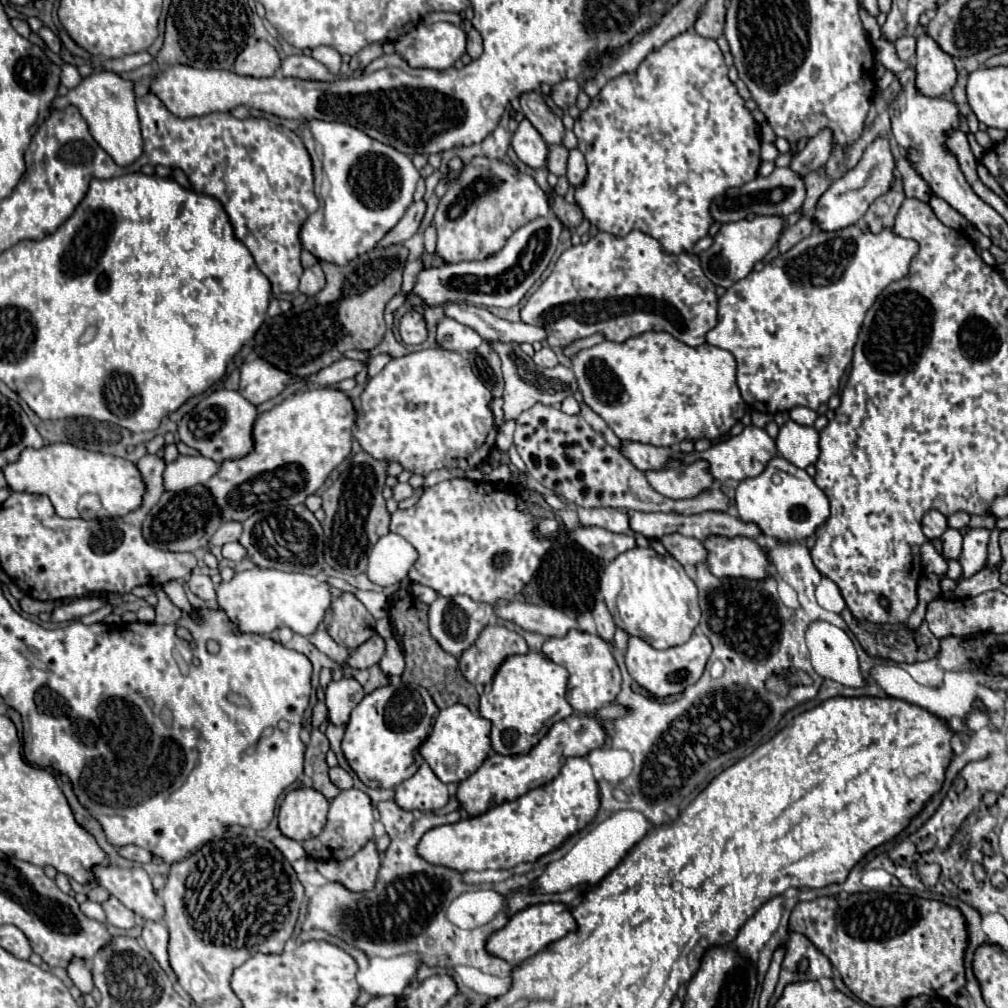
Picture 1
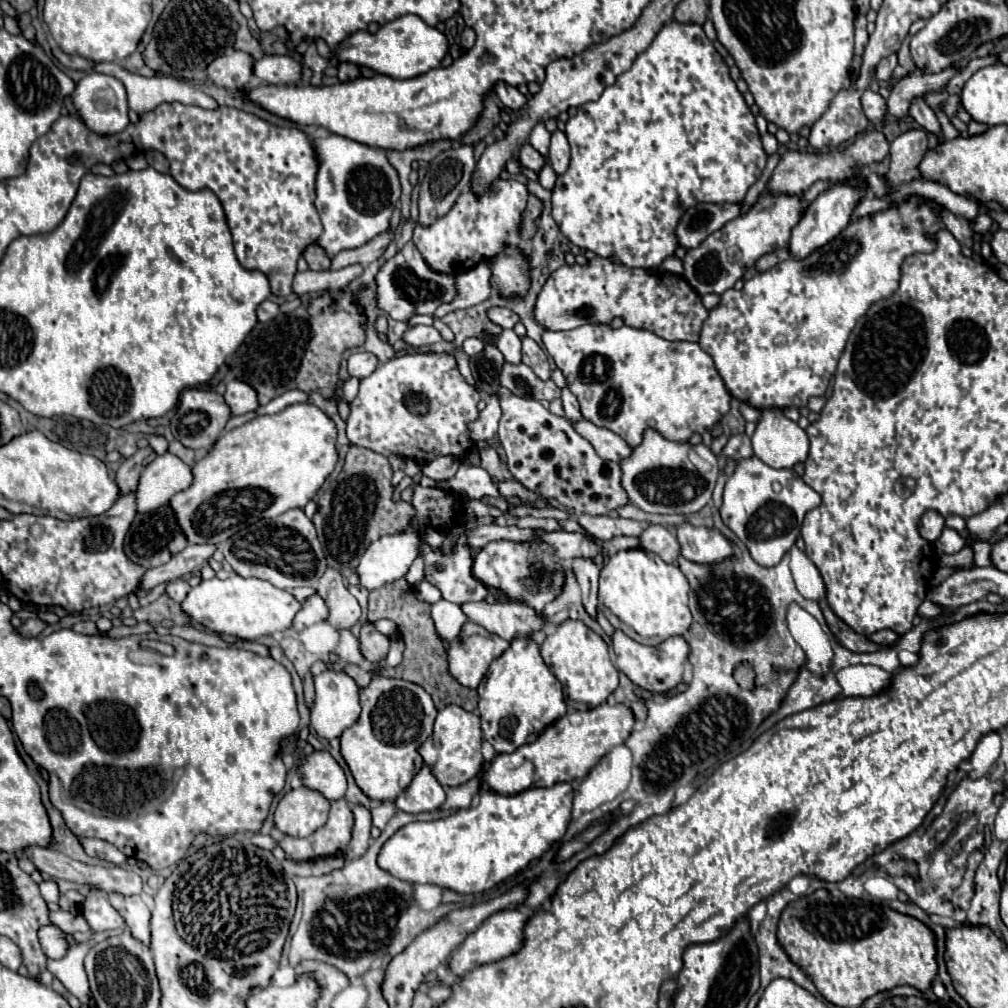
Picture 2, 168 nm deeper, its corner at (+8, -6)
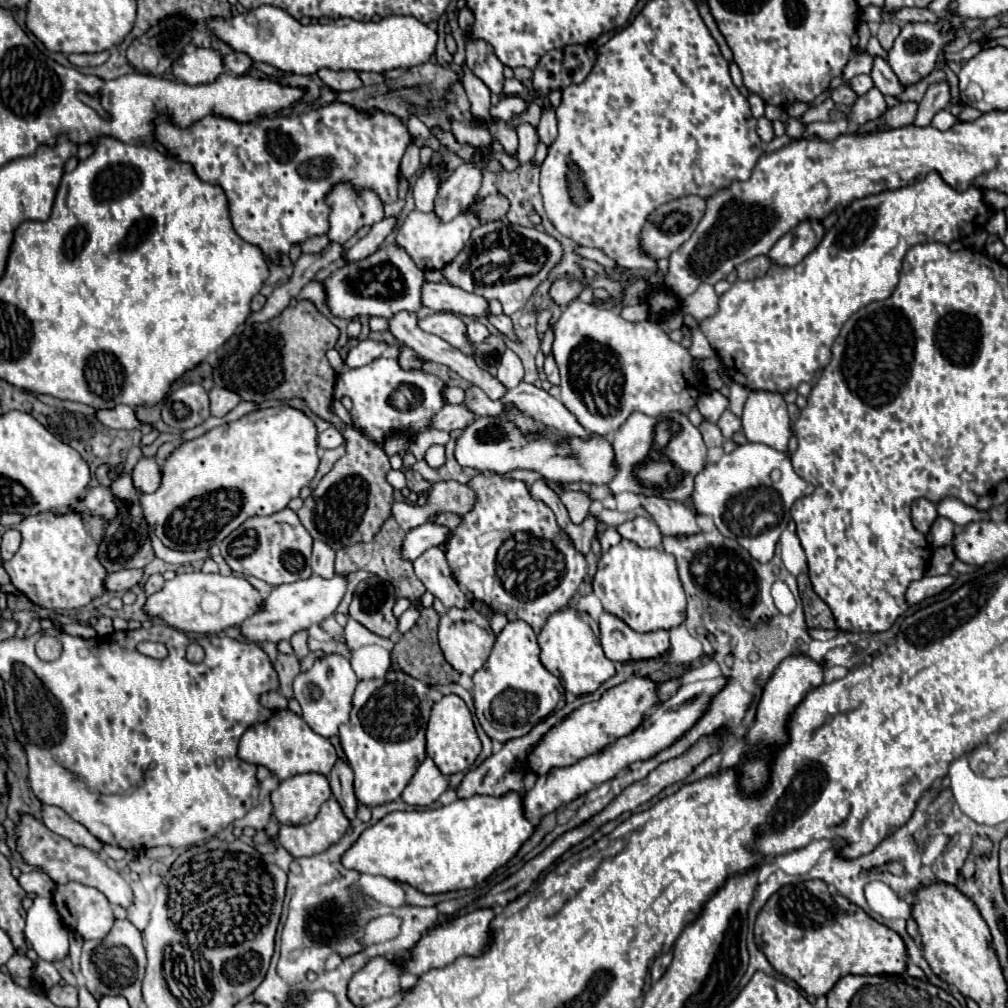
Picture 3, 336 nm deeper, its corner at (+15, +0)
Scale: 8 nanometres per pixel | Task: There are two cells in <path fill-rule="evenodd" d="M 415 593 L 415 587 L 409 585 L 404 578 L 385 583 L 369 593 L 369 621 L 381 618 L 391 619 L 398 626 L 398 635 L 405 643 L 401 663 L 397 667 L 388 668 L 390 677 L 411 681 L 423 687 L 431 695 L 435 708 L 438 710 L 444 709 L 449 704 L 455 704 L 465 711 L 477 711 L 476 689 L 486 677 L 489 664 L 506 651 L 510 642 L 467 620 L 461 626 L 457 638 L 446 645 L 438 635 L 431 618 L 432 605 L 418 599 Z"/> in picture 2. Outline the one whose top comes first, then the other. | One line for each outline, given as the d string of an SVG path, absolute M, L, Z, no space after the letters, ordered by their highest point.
M404 578L385 583L369 593L369 621L381 618L391 619L398 626L398 635L405 643L401 663L397 667L388 668L390 677L411 681L423 687L431 695L435 708L438 710L444 709L449 704L455 704L465 711L477 711L478 692L470 687L464 687L451 676L446 652L447 645L438 635L433 618L431 618L432 605L418 599L415 593L415 587L409 585Z
M467 620L457 638L446 648L451 676L464 687L478 689L486 677L489 664L499 658L509 644L499 635Z

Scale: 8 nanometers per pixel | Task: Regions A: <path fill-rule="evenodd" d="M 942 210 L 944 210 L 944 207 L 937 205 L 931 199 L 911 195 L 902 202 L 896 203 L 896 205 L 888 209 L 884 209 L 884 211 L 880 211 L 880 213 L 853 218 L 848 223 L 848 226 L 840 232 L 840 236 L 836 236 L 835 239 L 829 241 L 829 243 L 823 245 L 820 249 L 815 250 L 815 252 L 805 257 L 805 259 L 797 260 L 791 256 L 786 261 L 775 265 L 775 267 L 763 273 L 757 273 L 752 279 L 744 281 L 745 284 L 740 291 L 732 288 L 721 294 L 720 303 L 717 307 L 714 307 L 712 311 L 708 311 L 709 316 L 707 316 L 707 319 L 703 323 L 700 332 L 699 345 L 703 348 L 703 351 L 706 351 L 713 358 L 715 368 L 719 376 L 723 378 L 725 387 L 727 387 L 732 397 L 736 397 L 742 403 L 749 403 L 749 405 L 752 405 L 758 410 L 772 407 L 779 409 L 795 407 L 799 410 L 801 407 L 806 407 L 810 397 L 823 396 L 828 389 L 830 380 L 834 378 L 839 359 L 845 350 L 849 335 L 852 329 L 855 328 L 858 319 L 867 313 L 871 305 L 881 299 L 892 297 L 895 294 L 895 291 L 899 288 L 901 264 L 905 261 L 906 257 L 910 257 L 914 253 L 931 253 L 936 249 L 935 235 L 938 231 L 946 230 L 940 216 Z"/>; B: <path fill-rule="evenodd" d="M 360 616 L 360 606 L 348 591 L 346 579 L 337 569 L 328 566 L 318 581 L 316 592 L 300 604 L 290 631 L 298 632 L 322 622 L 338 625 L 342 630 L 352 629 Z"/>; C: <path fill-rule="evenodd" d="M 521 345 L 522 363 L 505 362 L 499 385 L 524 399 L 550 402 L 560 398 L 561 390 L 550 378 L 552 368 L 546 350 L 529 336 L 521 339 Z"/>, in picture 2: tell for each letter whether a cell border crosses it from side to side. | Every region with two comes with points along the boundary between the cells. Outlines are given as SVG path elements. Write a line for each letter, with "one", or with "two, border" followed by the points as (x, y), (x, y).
A: one
B: two, border (316, 592), (325, 601), (328, 608), (329, 614), (326, 621)
C: two, border (522, 363), (526, 364), (542, 380), (550, 378)

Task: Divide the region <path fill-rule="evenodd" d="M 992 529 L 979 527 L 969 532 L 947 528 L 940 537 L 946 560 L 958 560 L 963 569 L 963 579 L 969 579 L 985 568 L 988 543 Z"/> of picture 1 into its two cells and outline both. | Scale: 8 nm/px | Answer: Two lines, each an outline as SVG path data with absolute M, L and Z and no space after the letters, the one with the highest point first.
M979 527L962 534L962 550L958 562L963 569L963 579L969 579L985 568L988 543L992 529Z
M947 528L947 531L945 531L942 537L940 537L941 542L943 542L942 557L944 557L946 560L958 560L961 556L962 534L963 531L953 528Z

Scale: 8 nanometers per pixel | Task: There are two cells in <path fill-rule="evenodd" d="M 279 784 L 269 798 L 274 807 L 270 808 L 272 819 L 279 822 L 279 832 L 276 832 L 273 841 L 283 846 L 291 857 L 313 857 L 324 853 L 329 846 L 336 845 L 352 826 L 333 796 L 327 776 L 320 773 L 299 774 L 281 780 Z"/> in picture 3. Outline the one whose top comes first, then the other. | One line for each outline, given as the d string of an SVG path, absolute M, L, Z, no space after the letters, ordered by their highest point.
M306 773L294 775L281 780L278 789L272 791L269 801L272 800L272 819L281 825L297 827L313 821L319 813L323 803L333 796L327 776L320 773Z
M331 796L323 803L314 820L306 825L293 827L279 824L279 832L276 832L273 841L283 846L291 857L313 857L336 845L351 826L340 803Z

